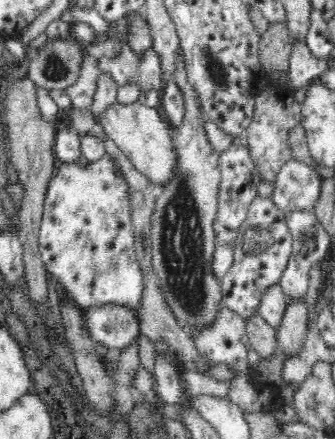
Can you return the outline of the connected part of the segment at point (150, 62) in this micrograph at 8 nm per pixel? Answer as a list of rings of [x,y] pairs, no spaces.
[[[127,40],[122,42],[122,46],[121,55],[115,55],[113,59],[96,59],[99,72],[109,73],[109,77],[113,77],[115,85],[120,88],[133,84],[142,92],[161,92],[164,88],[161,58],[153,51],[153,47],[143,52],[133,51],[132,44],[127,43]]]

